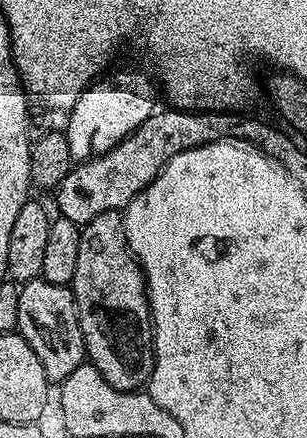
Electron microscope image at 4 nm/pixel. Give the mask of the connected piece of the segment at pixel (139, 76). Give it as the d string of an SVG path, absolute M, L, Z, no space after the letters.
M112 71L86 87L75 105L68 108L69 124L64 124L63 130L74 161L93 159L115 149L119 141L135 133L135 129L139 129L139 125L158 110L159 87L152 78L149 80L141 71Z

